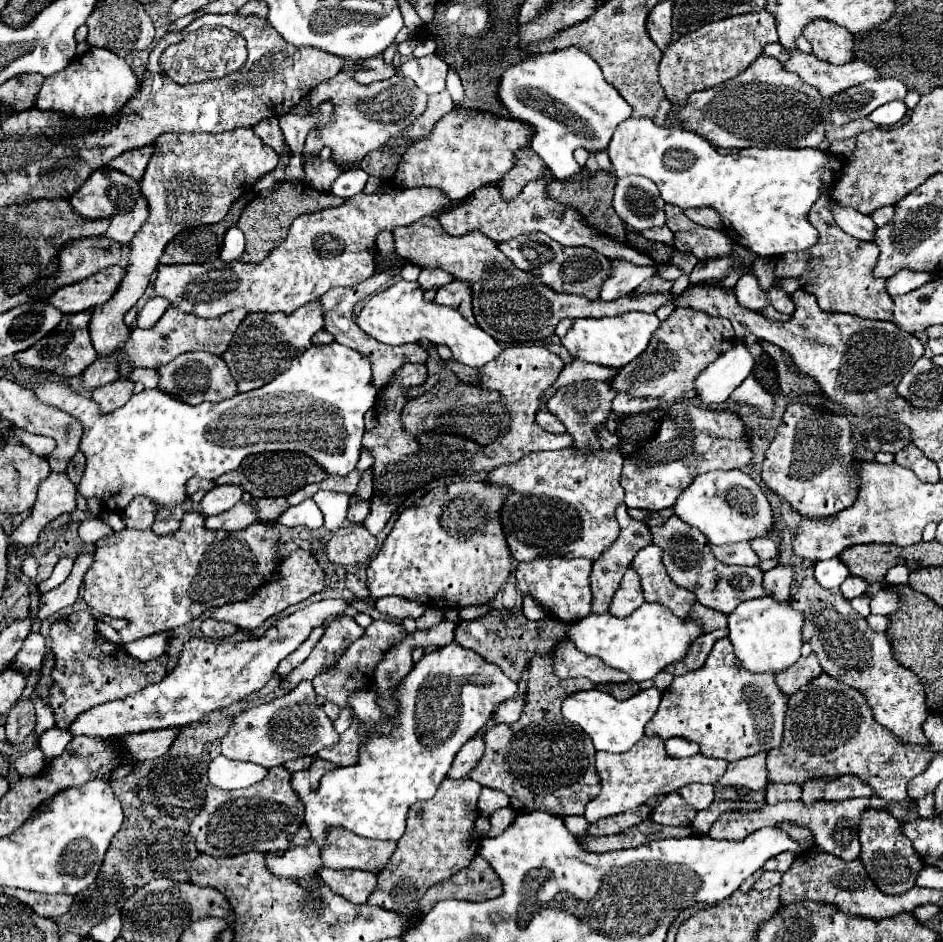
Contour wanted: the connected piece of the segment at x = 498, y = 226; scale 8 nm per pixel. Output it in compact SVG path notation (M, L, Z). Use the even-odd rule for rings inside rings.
M548 169L542 179L530 181L524 187L524 191L520 191L520 195L516 199L510 199L510 201L502 199L498 185L484 185L478 191L474 191L472 195L468 195L458 207L452 207L450 211L440 213L438 221L442 221L442 229L448 235L466 235L466 233L472 233L472 231L480 231L486 237L494 239L496 243L510 241L510 239L514 239L522 233L542 231L550 239L554 239L562 245L586 245L586 247L598 251L600 255L606 255L608 259L630 261L638 267L654 267L654 275L668 279L668 281L676 281L678 277L682 277L680 267L658 265L648 255L638 251L636 247L632 247L628 243L618 243L616 239L606 239L606 235L598 235L598 231L594 231L594 227L590 227L588 223L582 223L582 215L578 215L578 211L574 211L574 207L566 207L566 203L558 203L558 199L550 199L550 195L546 195L546 187L548 187L548 181L552 177L554 177L552 171Z

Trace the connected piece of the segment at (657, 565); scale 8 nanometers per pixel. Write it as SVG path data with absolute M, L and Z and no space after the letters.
M644 547L630 563L640 577L644 599L656 601L666 605L674 615L688 617L692 605L696 603L696 595L678 587L666 573L662 565L662 551L660 547Z

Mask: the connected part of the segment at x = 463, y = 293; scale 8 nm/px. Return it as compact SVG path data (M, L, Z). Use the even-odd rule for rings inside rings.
M454 279L446 287L438 289L434 301L440 303L440 305L448 305L448 307L458 309L474 325L474 317L472 317L472 291L470 291L468 283L462 283L460 279Z

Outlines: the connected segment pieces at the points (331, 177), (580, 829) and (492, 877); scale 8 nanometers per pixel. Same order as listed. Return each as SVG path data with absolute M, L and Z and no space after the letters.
M314 159L312 165L304 167L306 171L306 183L310 187L314 187L316 191L330 191L332 183L338 179L338 175L342 173L342 169L330 161L320 161Z
M568 815L568 817L564 817L564 823L566 823L566 829L572 831L572 835L576 835L576 837L582 837L586 833L586 829L590 827L590 823L586 821L584 815L572 815L572 817Z
M476 855L470 863L470 867L458 871L450 879L432 885L426 895L420 901L418 913L424 915L428 913L438 901L436 901L436 891L438 891L438 901L442 899L468 899L468 901L486 901L492 897L498 897L502 893L502 881L490 867L490 863Z

